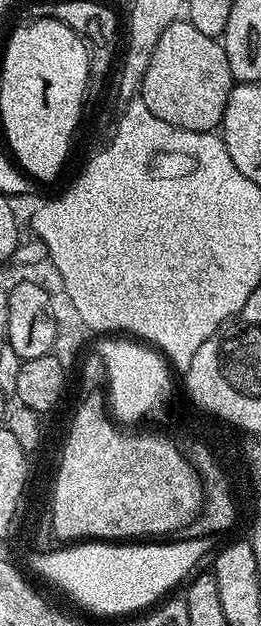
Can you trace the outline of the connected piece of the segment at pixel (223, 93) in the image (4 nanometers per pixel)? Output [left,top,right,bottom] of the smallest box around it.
[140,18,235,132]

